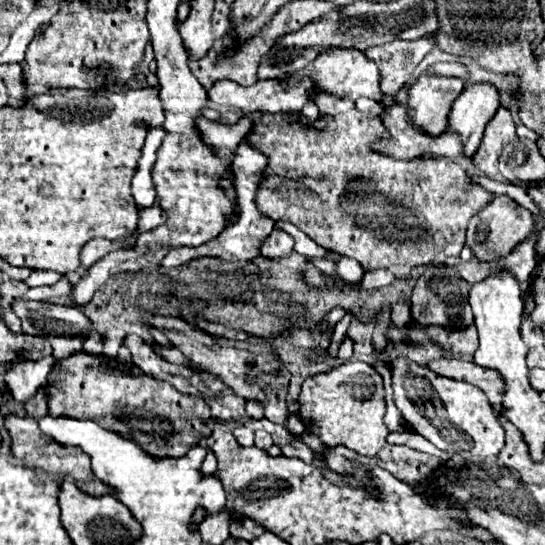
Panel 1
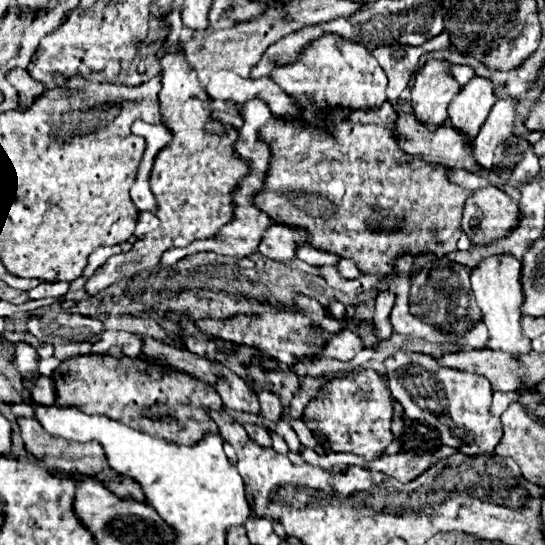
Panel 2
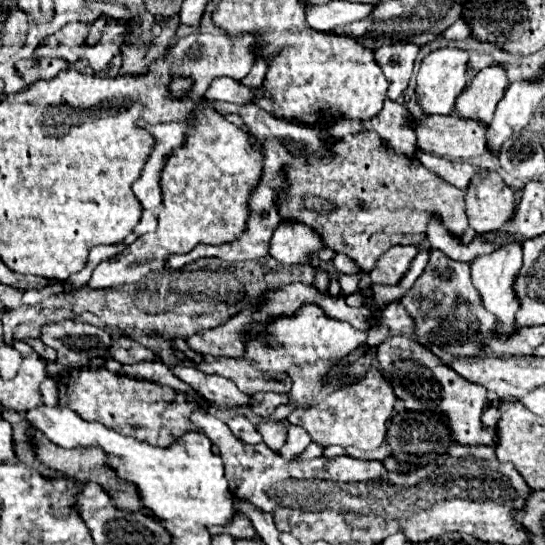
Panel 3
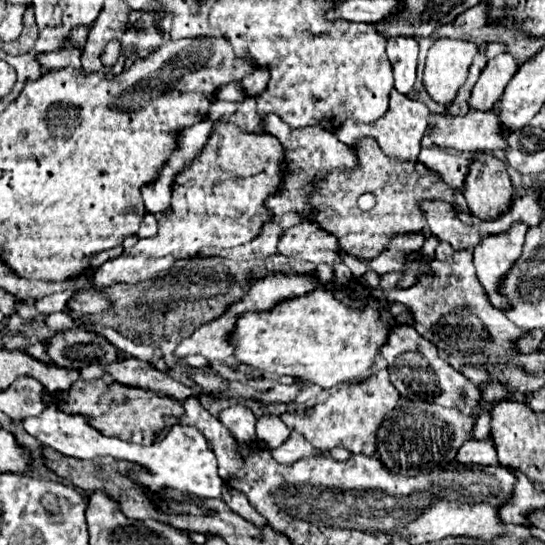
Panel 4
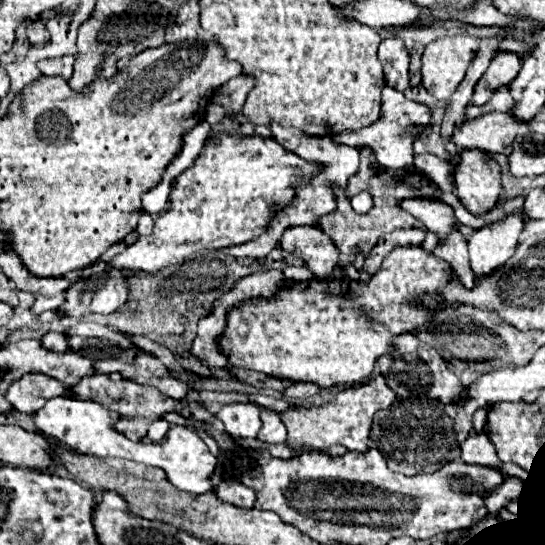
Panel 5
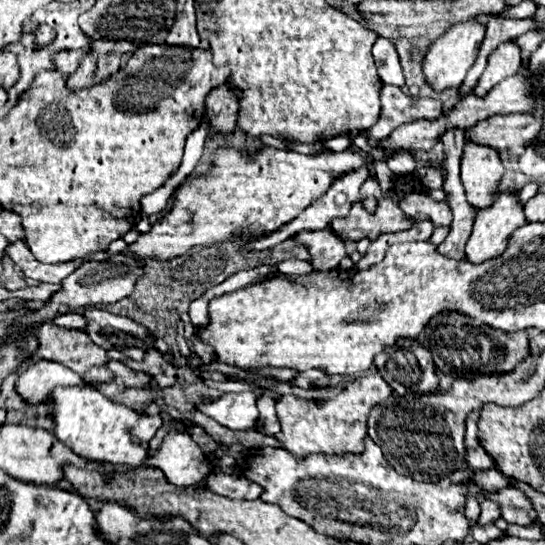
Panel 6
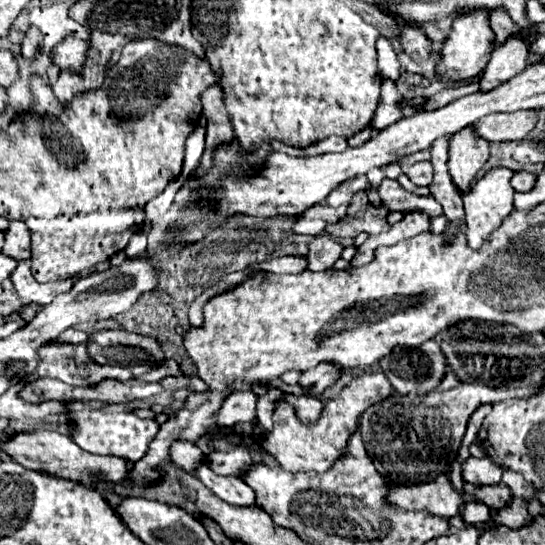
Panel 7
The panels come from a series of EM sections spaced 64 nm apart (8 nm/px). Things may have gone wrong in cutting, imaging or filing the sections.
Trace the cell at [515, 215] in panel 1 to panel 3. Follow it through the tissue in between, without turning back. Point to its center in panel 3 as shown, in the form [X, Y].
[489, 203]

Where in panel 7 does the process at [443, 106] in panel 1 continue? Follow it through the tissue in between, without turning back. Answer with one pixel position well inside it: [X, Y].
[465, 56]

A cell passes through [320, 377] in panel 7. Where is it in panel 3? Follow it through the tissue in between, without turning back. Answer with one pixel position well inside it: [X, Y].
[263, 404]

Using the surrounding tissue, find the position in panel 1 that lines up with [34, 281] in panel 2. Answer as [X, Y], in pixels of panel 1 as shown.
[28, 270]

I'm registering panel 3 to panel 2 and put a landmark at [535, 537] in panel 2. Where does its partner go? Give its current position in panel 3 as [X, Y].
[535, 540]

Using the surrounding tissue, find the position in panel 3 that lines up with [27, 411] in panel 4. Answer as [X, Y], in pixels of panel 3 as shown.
[32, 403]

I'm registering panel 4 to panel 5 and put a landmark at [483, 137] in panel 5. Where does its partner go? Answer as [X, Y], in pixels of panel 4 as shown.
[486, 133]

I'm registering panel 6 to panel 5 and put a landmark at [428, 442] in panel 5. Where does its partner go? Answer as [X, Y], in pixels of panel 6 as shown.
[429, 447]

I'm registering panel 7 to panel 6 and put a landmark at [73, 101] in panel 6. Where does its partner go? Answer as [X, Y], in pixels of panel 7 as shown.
[66, 102]

